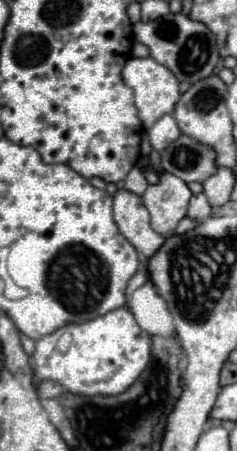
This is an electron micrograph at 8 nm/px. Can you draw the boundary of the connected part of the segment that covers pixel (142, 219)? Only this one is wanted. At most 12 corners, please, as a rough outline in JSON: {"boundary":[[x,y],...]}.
{"boundary":[[113,196],[119,232],[151,258],[167,240],[153,232],[143,198]]}

